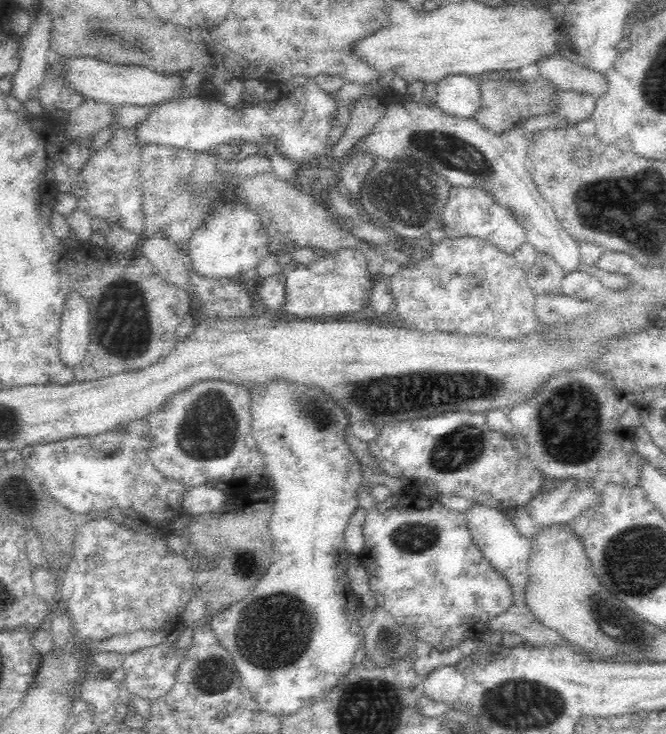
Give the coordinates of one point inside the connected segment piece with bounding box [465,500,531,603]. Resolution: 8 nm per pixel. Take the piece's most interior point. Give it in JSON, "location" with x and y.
{"location":[497,537]}

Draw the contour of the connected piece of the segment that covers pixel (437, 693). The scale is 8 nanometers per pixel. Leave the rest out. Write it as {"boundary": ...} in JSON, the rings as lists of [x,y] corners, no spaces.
{"boundary":[[[441,664],[423,676],[423,694],[431,699],[449,702],[457,710],[464,673],[453,664]]]}

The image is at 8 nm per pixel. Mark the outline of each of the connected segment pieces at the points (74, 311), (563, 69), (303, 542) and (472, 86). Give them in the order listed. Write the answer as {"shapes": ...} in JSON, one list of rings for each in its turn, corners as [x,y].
{"shapes":[[[[68,290],[60,312],[60,352],[66,362],[79,363],[88,344],[88,300],[78,290]]],[[[568,57],[552,58],[538,64],[542,75],[552,79],[565,92],[578,92],[595,99],[608,94],[606,72],[592,69]]],[[[274,378],[274,380],[266,380],[260,384],[247,385],[248,396],[250,396],[250,414],[252,434],[257,444],[259,453],[262,454],[261,459],[267,477],[274,483],[276,494],[274,494],[272,520],[270,520],[270,532],[274,536],[274,564],[268,568],[268,572],[260,578],[260,582],[254,585],[252,592],[248,593],[244,600],[232,603],[224,610],[210,617],[211,629],[220,641],[220,644],[231,652],[232,658],[236,663],[239,677],[242,684],[248,689],[253,699],[258,703],[258,710],[269,712],[279,718],[292,715],[306,706],[312,706],[320,700],[324,700],[334,687],[344,680],[350,667],[354,664],[354,652],[358,648],[360,642],[360,633],[364,626],[364,615],[362,605],[356,593],[352,590],[350,581],[346,574],[346,563],[344,560],[347,553],[345,547],[345,531],[349,524],[352,514],[360,507],[360,488],[362,478],[362,465],[358,461],[359,457],[350,446],[350,438],[352,438],[352,420],[350,420],[350,412],[324,388],[320,388],[318,384],[310,382],[295,382],[290,378]]],[[[446,75],[437,81],[436,104],[448,114],[465,119],[474,119],[482,108],[484,97],[474,76]]]]}

